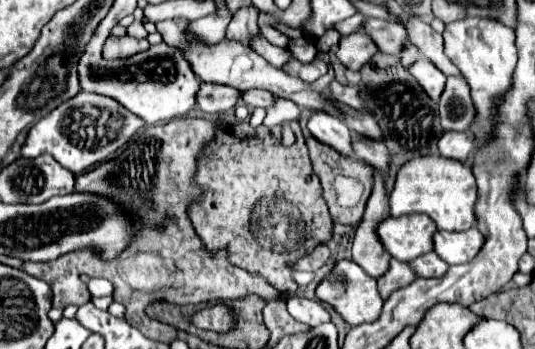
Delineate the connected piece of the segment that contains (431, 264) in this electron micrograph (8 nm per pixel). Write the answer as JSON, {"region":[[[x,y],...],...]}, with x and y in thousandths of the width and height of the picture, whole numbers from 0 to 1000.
{"region":[[[794,725],[764,754],[776,794],[824,794],[836,777],[836,754],[828,754],[813,725]]]}

